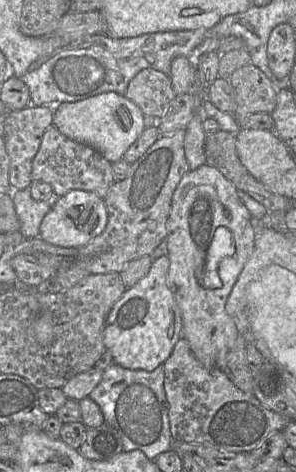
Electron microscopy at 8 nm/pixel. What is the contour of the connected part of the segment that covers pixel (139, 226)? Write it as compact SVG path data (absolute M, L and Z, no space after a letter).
M185 130L160 136L137 161L131 164L127 177L114 182L109 188L103 198L107 212L107 224L103 232L85 246L78 248L74 257L77 264L89 274L120 273L130 261L150 256L154 249L166 240L166 224L172 196L181 178L189 171L184 150Z

